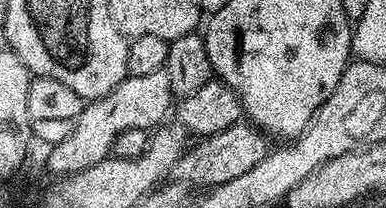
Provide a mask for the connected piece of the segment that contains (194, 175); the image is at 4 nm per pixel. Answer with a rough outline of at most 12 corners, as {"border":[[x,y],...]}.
{"border":[[243,121],[200,138],[174,178],[210,189],[249,173],[268,140]]}

